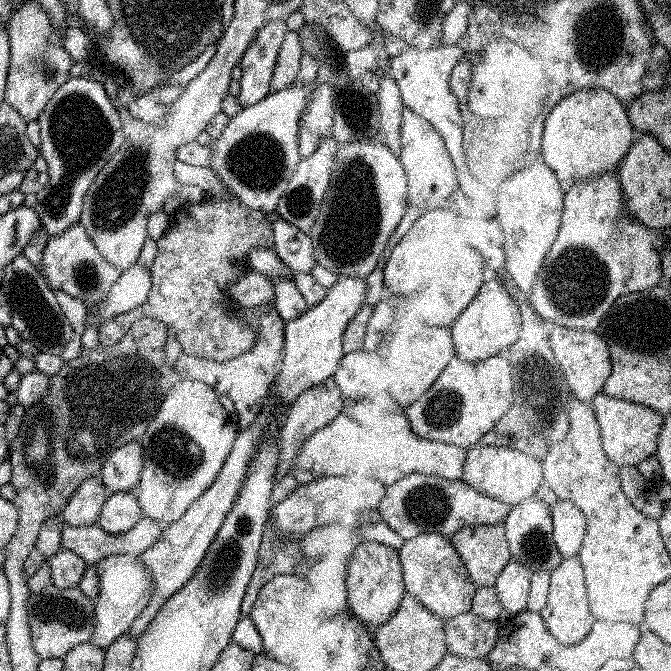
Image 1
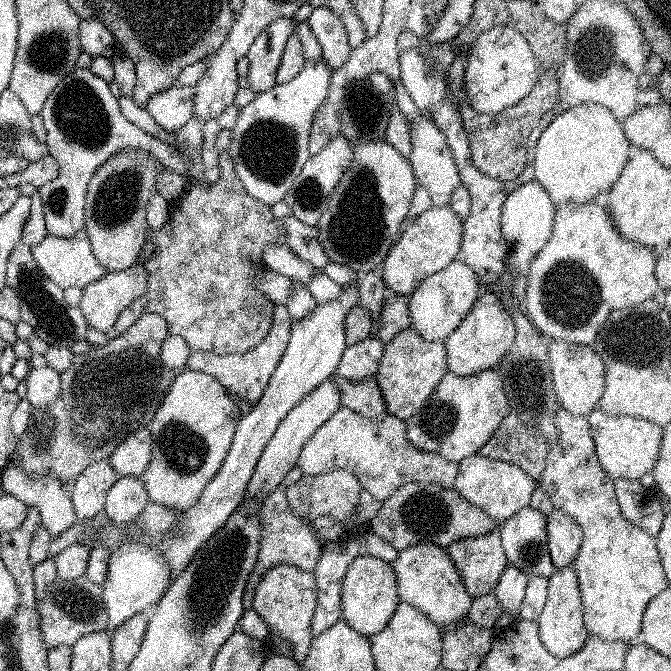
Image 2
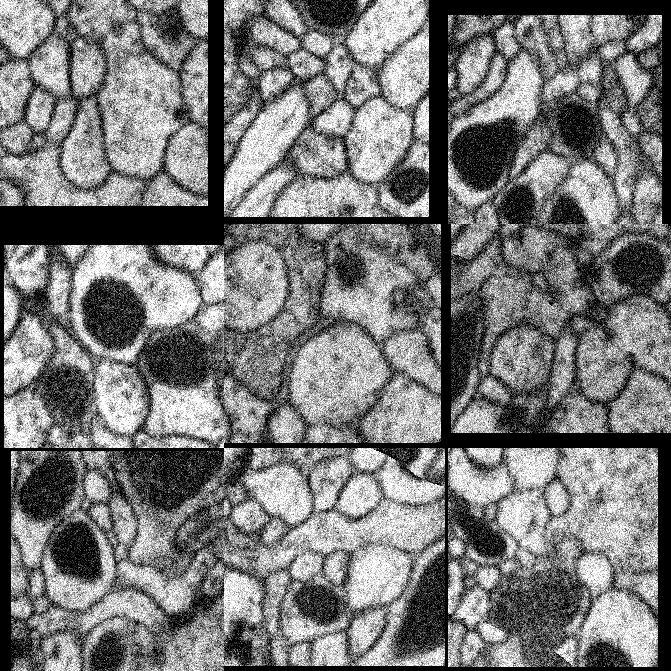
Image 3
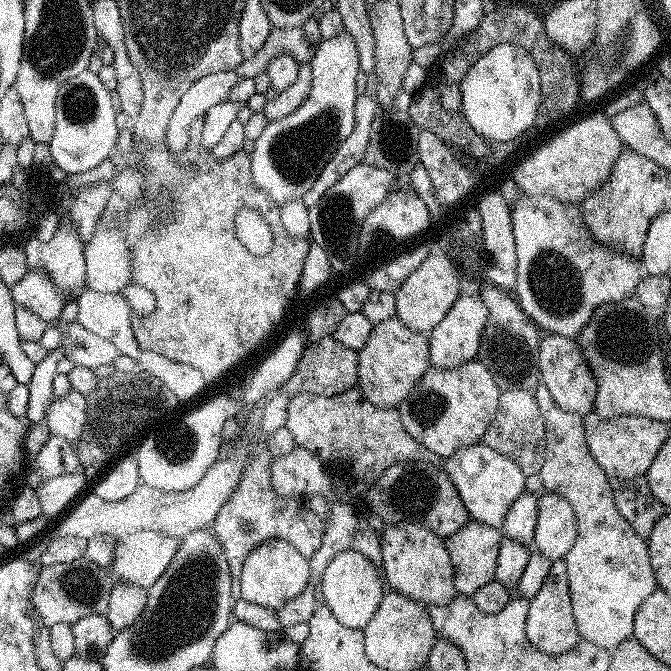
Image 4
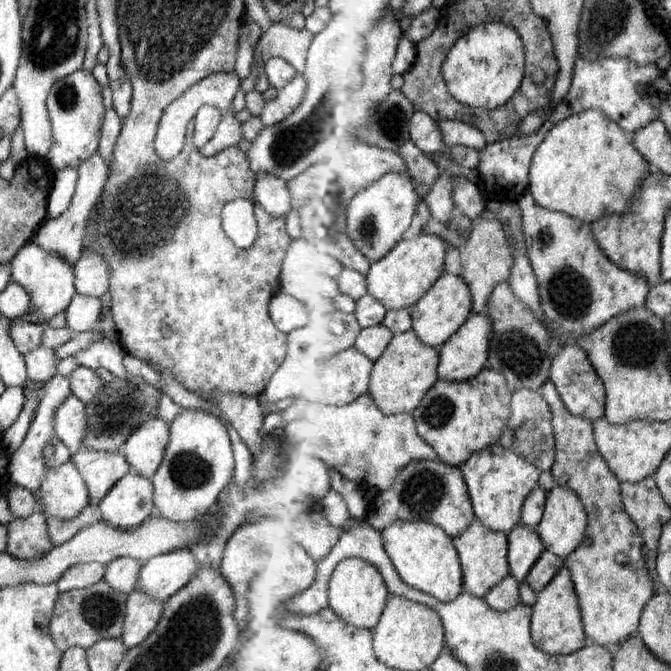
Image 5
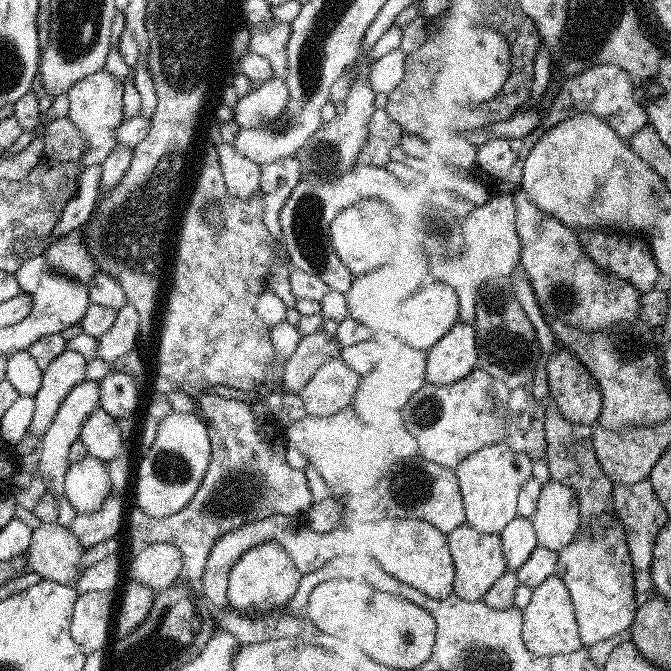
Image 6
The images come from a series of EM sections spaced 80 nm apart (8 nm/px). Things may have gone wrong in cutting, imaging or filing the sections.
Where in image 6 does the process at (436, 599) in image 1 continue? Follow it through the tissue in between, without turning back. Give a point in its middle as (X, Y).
(415, 552)

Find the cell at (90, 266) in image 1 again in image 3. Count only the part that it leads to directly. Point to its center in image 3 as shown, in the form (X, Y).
(477, 487)

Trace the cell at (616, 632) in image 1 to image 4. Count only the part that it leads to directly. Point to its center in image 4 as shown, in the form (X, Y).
(496, 649)

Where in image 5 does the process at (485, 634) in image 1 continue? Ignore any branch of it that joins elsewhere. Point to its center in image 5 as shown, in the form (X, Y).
(446, 666)

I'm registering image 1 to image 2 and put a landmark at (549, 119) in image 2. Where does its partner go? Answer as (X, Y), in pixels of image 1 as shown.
(552, 109)

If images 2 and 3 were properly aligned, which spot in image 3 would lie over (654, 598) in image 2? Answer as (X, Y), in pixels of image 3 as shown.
(178, 127)

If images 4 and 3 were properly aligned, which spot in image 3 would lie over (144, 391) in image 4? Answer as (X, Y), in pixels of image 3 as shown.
(554, 588)

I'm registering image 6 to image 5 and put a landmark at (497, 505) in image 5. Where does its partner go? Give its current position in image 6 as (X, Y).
(489, 505)

